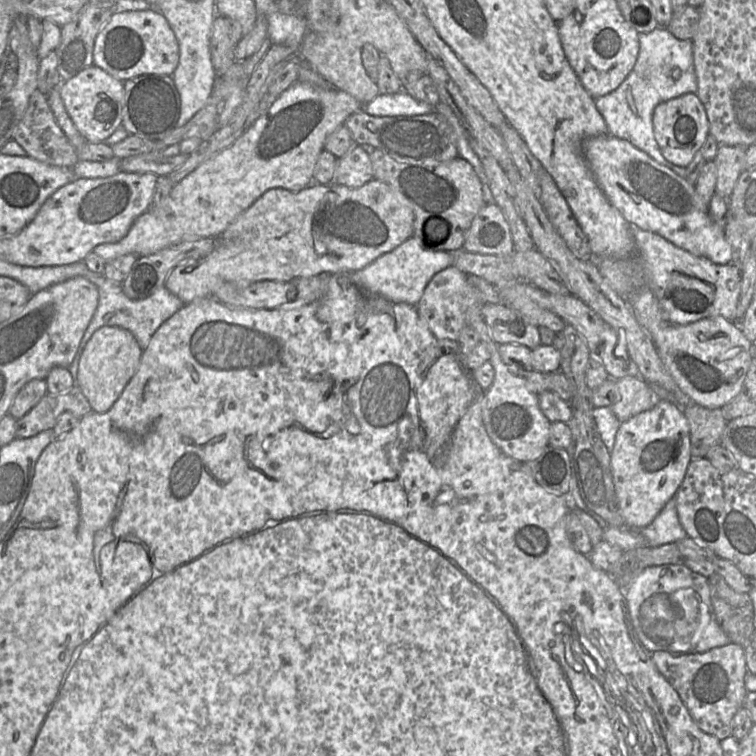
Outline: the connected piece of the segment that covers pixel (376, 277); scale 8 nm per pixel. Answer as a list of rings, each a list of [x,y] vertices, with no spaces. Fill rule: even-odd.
[[[412,236],[392,251],[381,255],[363,269],[353,273],[357,278],[357,284],[367,291],[394,303],[408,303],[416,306],[432,277],[439,271],[452,266],[452,263],[452,252],[426,249]]]

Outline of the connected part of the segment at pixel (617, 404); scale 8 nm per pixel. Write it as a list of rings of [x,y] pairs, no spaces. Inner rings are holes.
[[[627,376],[616,380],[616,399],[610,407],[622,423],[653,408],[659,401],[659,396],[645,380]]]

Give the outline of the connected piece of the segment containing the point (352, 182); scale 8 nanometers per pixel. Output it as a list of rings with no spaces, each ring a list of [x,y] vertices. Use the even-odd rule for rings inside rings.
[[[354,145],[344,156],[337,158],[332,183],[358,188],[374,178],[369,150]]]

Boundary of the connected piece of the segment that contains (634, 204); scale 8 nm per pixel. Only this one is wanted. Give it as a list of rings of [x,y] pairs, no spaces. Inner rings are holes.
[[[609,134],[584,140],[583,152],[597,183],[610,204],[632,227],[657,233],[675,246],[695,256],[708,258],[716,264],[725,265],[731,261],[731,245],[725,238],[723,223],[718,223],[711,218],[708,206],[699,199],[694,186],[684,178],[657,163],[630,142]]]

